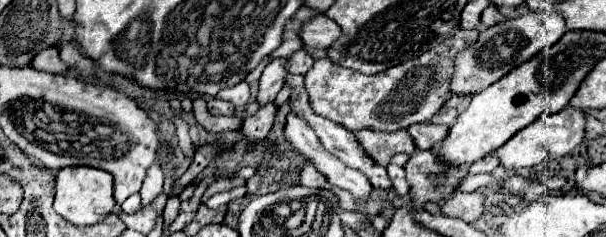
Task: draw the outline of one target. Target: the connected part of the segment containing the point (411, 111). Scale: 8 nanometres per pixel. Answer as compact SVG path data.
M459 29L453 37L445 39L435 49L377 75L363 75L353 69L345 69L333 63L329 57L317 59L305 75L305 87L309 91L311 107L317 115L341 123L349 131L365 127L375 131L397 131L407 129L413 123L431 121L431 117L439 113L445 101L453 95L449 83L453 79L453 61L457 53L471 47L477 41L477 35L477 29Z

